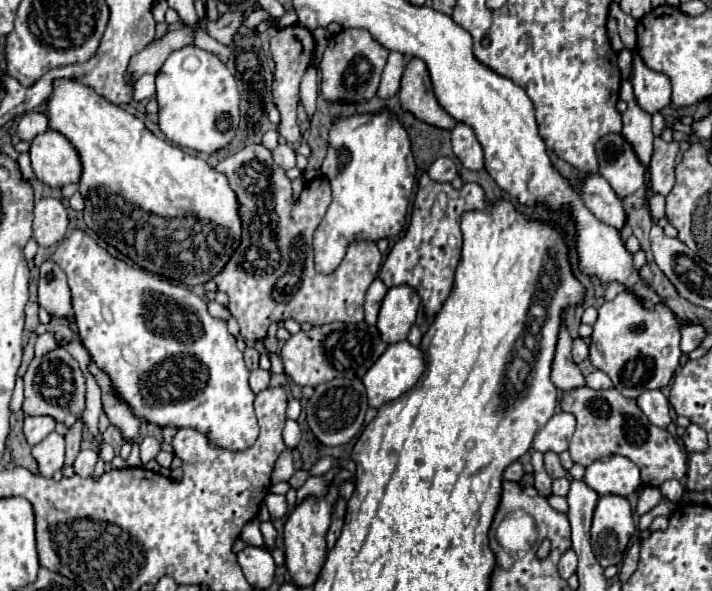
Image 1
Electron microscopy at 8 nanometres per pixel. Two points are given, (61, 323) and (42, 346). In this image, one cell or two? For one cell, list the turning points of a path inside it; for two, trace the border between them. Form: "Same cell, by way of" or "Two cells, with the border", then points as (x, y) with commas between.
Two cells, with the border (36, 335), (41, 335), (45, 332), (52, 332), (55, 335), (56, 341), (58, 341)

